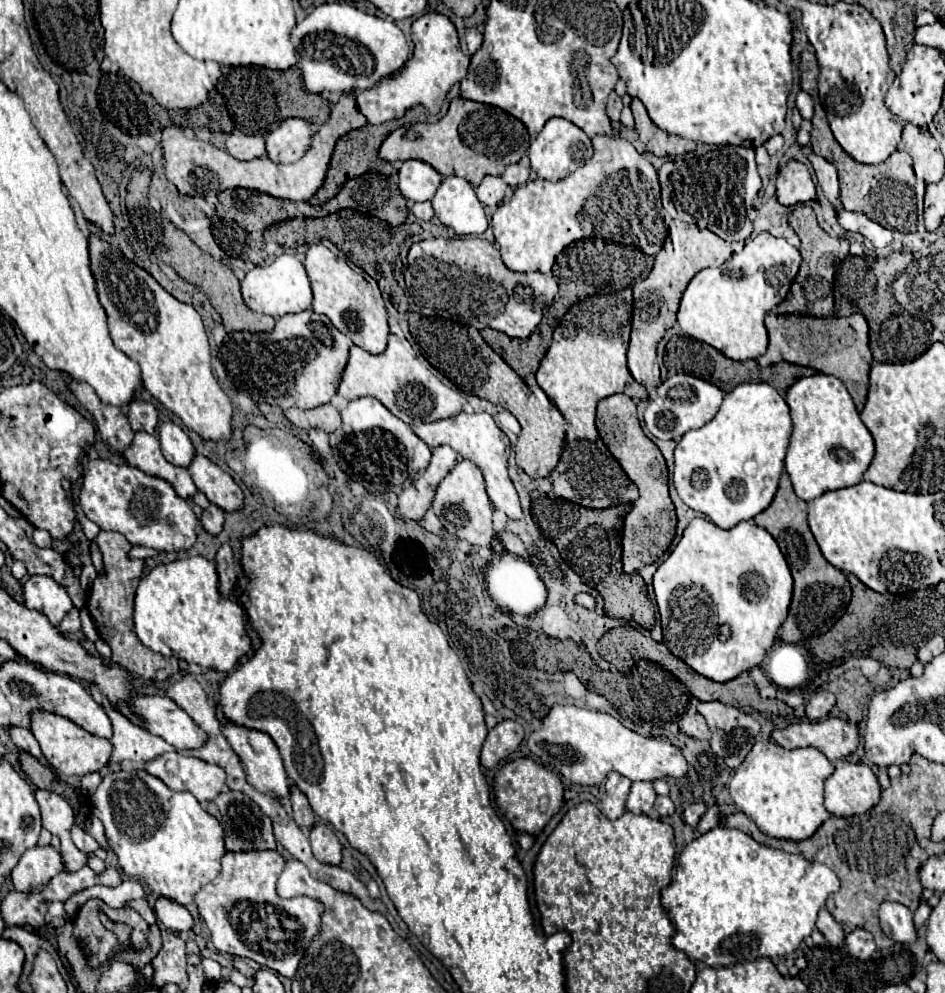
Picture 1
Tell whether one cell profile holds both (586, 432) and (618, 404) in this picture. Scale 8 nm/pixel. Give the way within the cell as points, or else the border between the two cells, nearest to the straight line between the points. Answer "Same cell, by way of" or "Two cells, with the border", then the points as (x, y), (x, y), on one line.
Two cells, with the border (616, 459), (603, 441), (599, 439), (599, 430), (595, 425), (597, 405), (600, 400), (619, 393), (626, 393), (626, 396), (629, 396), (634, 401)

